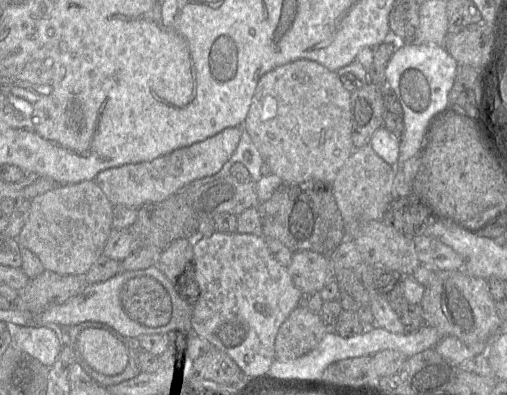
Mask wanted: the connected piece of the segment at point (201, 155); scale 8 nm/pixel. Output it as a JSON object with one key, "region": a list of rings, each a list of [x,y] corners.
{"region":[[[242,126],[227,127],[203,141],[176,149],[152,161],[125,164],[103,170],[98,173],[94,181],[113,206],[139,208],[148,203],[160,202],[191,181],[220,171],[235,151],[242,131]]]}

